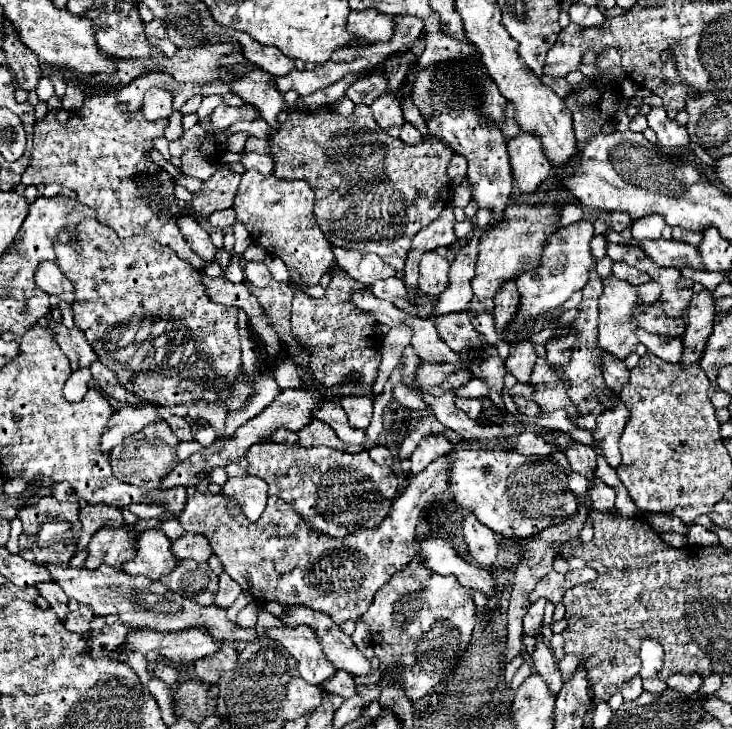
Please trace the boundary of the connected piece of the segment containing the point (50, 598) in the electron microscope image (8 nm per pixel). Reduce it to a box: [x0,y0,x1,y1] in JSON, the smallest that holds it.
[37,581,69,617]

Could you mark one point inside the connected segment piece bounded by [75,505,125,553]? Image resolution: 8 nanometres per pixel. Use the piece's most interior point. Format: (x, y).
(93, 517)

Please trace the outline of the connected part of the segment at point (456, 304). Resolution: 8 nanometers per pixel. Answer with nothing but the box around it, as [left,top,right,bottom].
[435,221,493,315]

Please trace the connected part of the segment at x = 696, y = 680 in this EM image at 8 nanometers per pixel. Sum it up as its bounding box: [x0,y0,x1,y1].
[667,673,703,695]

